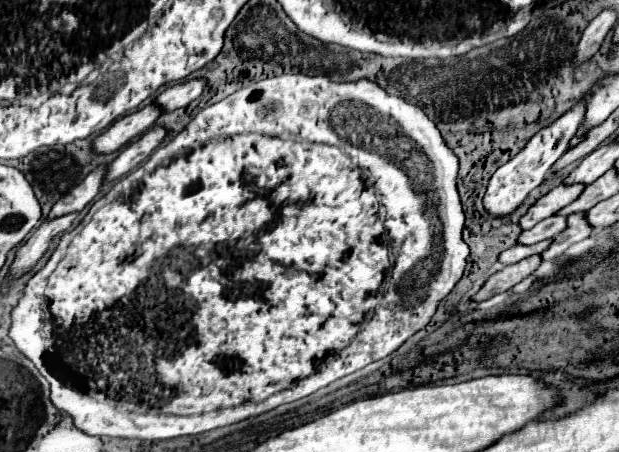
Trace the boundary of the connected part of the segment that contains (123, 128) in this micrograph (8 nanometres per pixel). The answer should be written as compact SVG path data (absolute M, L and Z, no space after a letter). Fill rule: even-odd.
M152 102L132 114L122 116L120 120L116 120L104 134L100 134L94 140L94 152L98 154L110 154L116 152L118 148L122 148L124 144L128 144L130 140L142 136L148 128L152 128L152 124L158 120L158 116L164 110L160 110L160 104Z

